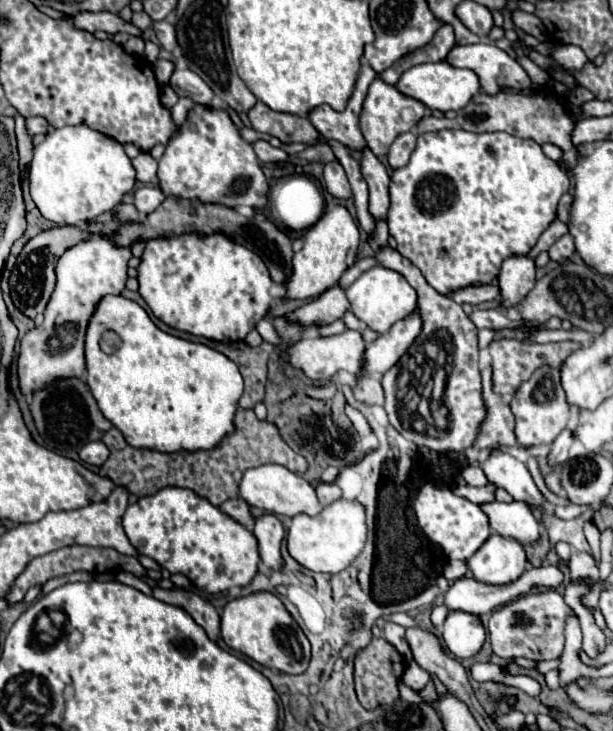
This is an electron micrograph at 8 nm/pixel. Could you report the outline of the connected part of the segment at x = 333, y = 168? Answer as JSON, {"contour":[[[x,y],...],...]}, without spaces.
{"contour":[[[338,160],[328,162],[328,164],[324,166],[324,180],[326,180],[326,190],[328,190],[334,198],[340,198],[340,200],[352,198],[352,188],[350,188],[348,178],[346,178],[346,172],[344,172],[344,168],[338,164]]]}

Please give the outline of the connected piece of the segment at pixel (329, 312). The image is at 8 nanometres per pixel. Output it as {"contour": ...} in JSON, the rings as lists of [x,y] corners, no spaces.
{"contour":[[[332,286],[318,298],[284,314],[284,320],[288,324],[300,324],[304,328],[320,328],[332,324],[338,318],[344,318],[348,310],[350,302],[346,298],[346,290],[342,286]]]}

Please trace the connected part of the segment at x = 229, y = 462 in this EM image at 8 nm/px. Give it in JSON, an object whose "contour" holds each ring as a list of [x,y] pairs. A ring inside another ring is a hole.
{"contour":[[[238,408],[234,416],[234,432],[224,436],[222,442],[212,450],[198,450],[198,452],[174,452],[174,454],[162,454],[156,450],[146,448],[134,448],[130,446],[124,436],[110,428],[106,436],[102,438],[104,444],[110,448],[110,458],[104,466],[100,466],[100,476],[110,478],[116,486],[128,488],[136,496],[150,496],[156,494],[162,488],[176,486],[176,488],[188,488],[196,492],[198,496],[206,498],[212,506],[220,506],[228,498],[238,498],[238,486],[246,470],[264,466],[264,464],[280,464],[296,474],[304,474],[308,470],[308,462],[304,456],[296,454],[280,436],[274,424],[260,422],[254,412],[246,412],[244,408]]]}

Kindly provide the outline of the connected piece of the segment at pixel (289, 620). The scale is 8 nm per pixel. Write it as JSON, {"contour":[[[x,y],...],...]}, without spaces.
{"contour":[[[254,592],[230,600],[224,606],[220,628],[226,646],[242,652],[244,656],[256,660],[258,664],[270,670],[280,670],[286,674],[302,674],[308,668],[310,642],[296,624],[296,620],[288,614],[282,600],[272,592]]]}

